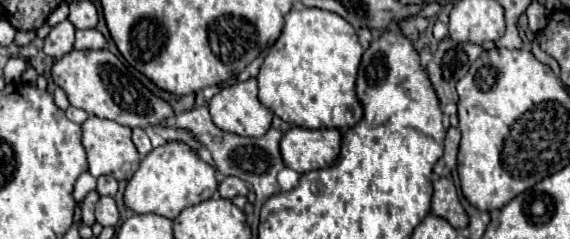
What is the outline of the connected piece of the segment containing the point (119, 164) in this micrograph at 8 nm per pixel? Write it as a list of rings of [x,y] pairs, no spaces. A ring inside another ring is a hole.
[[[90,116],[82,124],[82,146],[88,156],[88,170],[94,177],[112,174],[116,180],[124,180],[126,176],[130,178],[136,172],[136,168],[140,164],[140,156],[130,140],[130,132],[132,130],[128,126],[122,126],[112,120],[102,120],[96,116]]]

